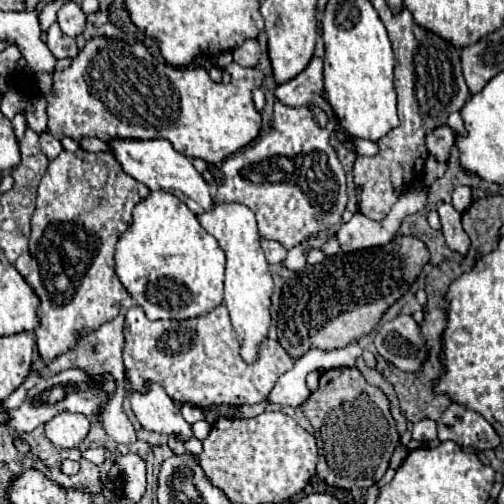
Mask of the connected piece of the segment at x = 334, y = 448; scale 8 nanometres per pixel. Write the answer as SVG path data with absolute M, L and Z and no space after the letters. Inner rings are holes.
M356 367L330 369L322 373L320 387L308 397L302 409L314 427L318 447L326 449L320 455L316 479L350 491L362 491L376 483L380 459L390 455L398 443L396 423L390 415L388 399L380 389L368 385ZM362 395L366 395L370 403L358 403Z

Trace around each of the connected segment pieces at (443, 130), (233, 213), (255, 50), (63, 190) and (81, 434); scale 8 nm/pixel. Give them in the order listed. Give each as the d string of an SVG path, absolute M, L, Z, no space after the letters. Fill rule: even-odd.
M444 125L440 129L434 129L430 135L428 135L428 151L430 155L436 159L436 161L448 161L448 155L450 155L450 149L454 145L454 135L452 131Z
M238 203L216 205L214 211L198 215L200 225L218 241L226 253L226 279L224 279L224 305L228 307L232 325L240 341L240 355L246 363L256 363L260 343L266 339L270 329L270 297L272 297L272 275L264 259L258 227L254 213Z
M246 39L240 47L236 47L232 51L234 55L234 61L242 67L256 67L258 65L258 59L260 59L260 45L256 39Z
M78 149L74 153L62 151L56 159L50 161L48 171L38 185L38 199L36 211L32 215L32 235L30 235L32 269L28 281L36 289L36 295L40 297L38 307L40 327L34 331L38 359L32 363L30 373L40 373L42 367L46 367L58 355L72 349L82 335L96 331L102 323L112 321L118 315L120 301L128 297L128 291L124 289L114 271L114 247L116 241L120 239L120 233L124 233L124 229L130 225L134 205L142 201L146 195L148 189L144 189L140 181L136 181L122 169L112 151L104 153L90 153L84 149Z
M60 413L46 423L46 437L58 449L74 449L86 439L90 421L80 413Z

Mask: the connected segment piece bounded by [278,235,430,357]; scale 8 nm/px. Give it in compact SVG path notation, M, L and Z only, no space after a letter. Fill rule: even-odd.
M398 235L398 237L394 237L388 245L372 247L372 249L362 249L362 251L354 251L354 253L338 253L338 255L326 257L326 259L324 259L322 263L318 263L318 265L308 265L308 267L304 267L302 271L292 273L292 277L288 279L288 283L286 283L284 289L282 289L282 303L280 303L280 311L278 311L278 341L280 341L280 345L284 345L284 349L286 349L288 355L292 355L292 357L302 357L302 355L304 355L308 349L312 349L312 347L324 349L324 351L328 351L328 349L340 349L340 347L350 345L352 341L358 341L358 339L370 335L370 333L374 331L374 327L378 325L380 317L388 311L388 307L394 305L394 303L410 289L410 285L412 285L412 283L416 281L416 277L418 277L418 267L420 267L420 271L422 271L422 267L428 263L428 259L430 259L428 247L426 247L420 239L416 239L416 237L406 237L406 235Z

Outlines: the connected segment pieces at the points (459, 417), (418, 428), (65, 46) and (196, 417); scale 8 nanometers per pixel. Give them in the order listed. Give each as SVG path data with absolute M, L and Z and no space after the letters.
M452 403L438 419L438 439L456 441L458 445L480 451L496 449L502 443L500 435L480 413L466 409L460 403Z
M432 419L416 421L414 429L412 429L412 437L418 439L420 443L428 443L428 441L436 439L436 421L432 421Z
M52 23L48 33L48 49L54 53L56 59L64 59L64 57L76 57L78 55L78 47L76 47L76 39L68 37L62 33L62 29L58 27L58 23Z
M182 405L180 413L182 413L182 417L184 417L188 423L196 423L196 421L200 421L200 419L204 417L202 411L200 411L198 407L192 407L192 405Z

